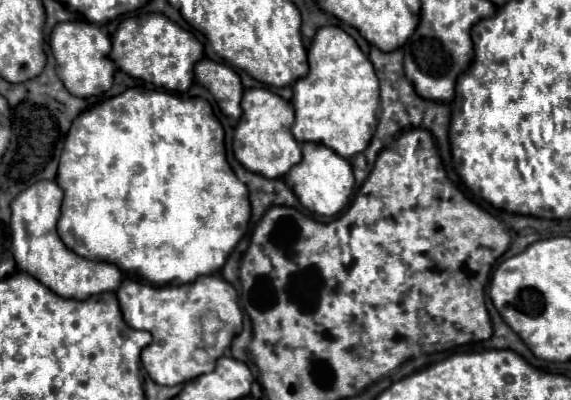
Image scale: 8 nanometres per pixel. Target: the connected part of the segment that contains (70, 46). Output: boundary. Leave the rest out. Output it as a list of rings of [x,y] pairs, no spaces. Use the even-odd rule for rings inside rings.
[[[61,22],[53,28],[51,34],[51,50],[57,62],[57,76],[65,84],[65,88],[79,98],[89,98],[95,94],[103,94],[113,84],[115,64],[111,62],[111,40],[103,34],[101,28],[89,22]]]

